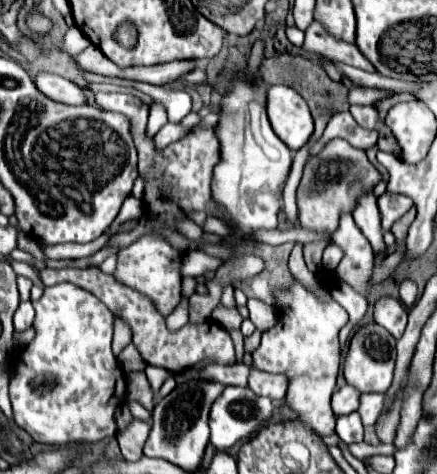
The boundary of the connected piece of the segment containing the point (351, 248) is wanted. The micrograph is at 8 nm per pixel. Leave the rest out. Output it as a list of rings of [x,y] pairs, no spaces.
[[[351,212],[341,214],[339,228],[331,234],[331,240],[343,250],[343,260],[339,262],[335,274],[355,292],[367,296],[371,290],[373,250],[367,238],[357,228]]]

